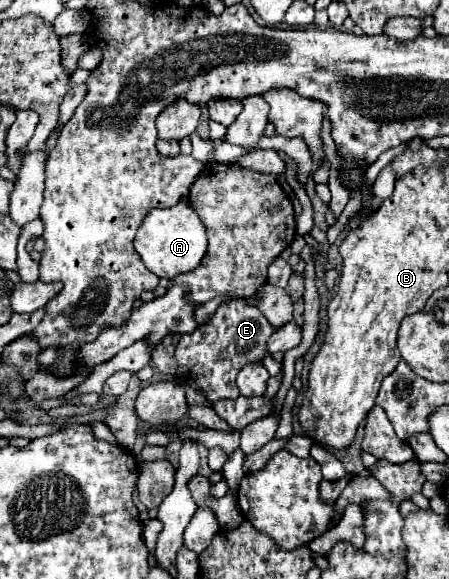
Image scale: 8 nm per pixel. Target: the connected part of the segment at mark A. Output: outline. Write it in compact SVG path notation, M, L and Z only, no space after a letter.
M179 202L173 208L155 208L147 214L135 236L135 250L153 274L169 280L177 274L191 272L201 264L207 252L207 228L187 202Z

